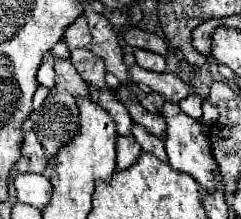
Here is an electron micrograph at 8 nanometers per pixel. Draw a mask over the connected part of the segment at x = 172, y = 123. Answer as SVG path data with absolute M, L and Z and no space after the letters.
M166 102L162 112L160 112L166 120L166 138L164 138L164 146L166 146L166 154L168 154L168 162L172 168L180 170L180 172L186 172L190 174L206 192L212 192L214 190L214 178L212 178L212 172L216 168L210 152L208 152L208 140L202 132L204 124L200 120L194 120L190 118L188 114L184 114L180 110L178 104L172 104L172 102Z

